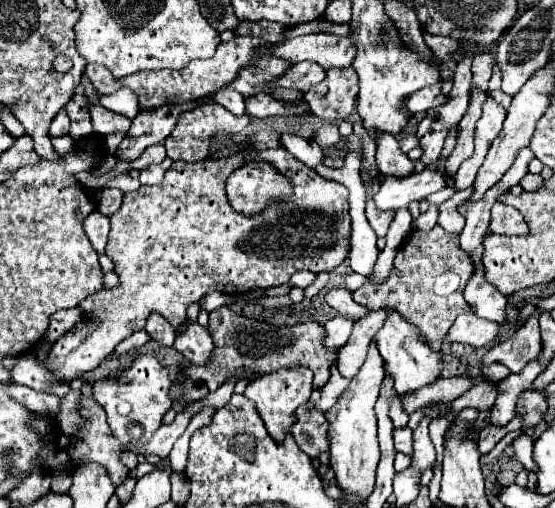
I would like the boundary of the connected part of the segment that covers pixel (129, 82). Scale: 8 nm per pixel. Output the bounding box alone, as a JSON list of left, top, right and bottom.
[85,37,259,107]

